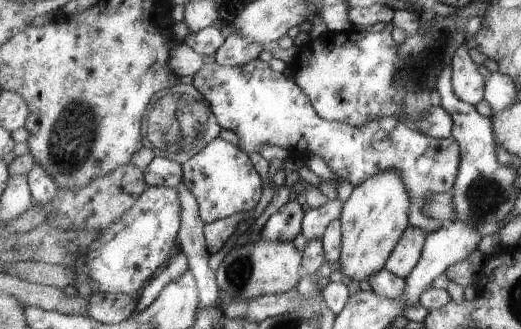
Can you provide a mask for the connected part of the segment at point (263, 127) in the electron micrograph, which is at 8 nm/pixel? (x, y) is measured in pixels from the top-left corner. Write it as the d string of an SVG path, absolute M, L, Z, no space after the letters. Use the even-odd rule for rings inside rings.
M256 59L238 67L226 67L214 61L204 65L193 77L195 88L210 104L219 124L239 136L239 145L247 153L259 152L263 145L277 145L289 152L295 152L301 144L301 153L307 154L307 148L309 148L308 153L313 150L317 156L321 156L327 162L327 166L339 178L349 181L355 187L380 172L397 171L402 176L413 201L422 202L431 195L453 192L462 154L460 144L452 136L446 139L427 136L397 117L375 119L364 127L352 127L337 121L325 120L319 116L311 99L294 78L284 72L276 72L269 67L268 63Z

